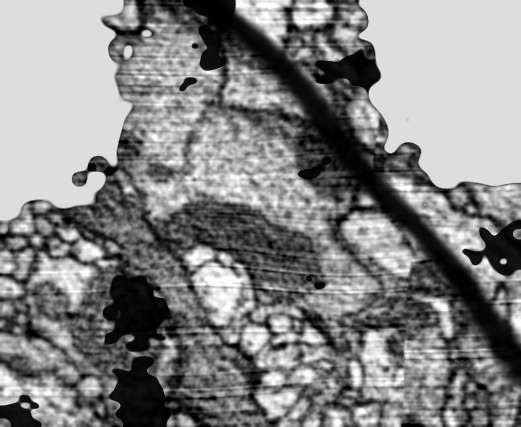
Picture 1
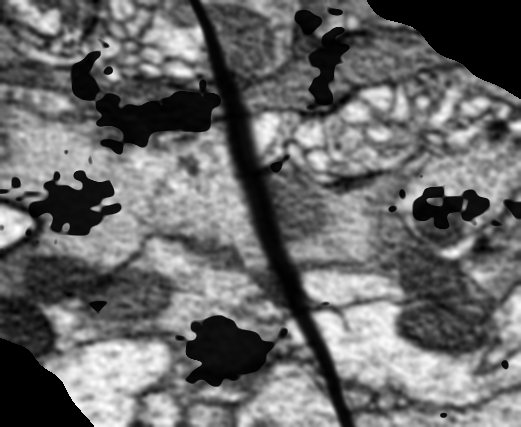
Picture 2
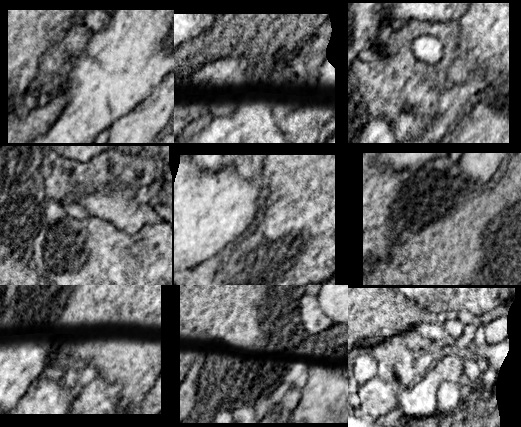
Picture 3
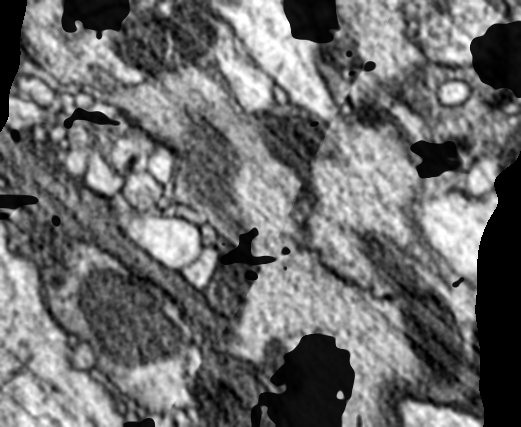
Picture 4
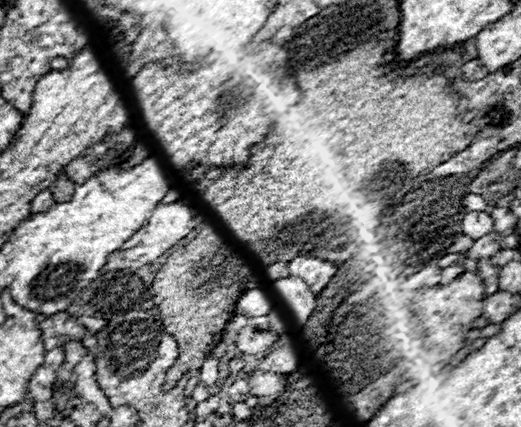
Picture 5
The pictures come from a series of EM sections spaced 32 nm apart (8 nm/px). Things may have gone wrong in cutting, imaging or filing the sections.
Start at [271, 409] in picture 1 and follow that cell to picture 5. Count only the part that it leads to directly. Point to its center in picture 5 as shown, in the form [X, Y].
[264, 384]

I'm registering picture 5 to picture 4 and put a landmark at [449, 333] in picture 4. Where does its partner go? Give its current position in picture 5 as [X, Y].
[329, 17]

